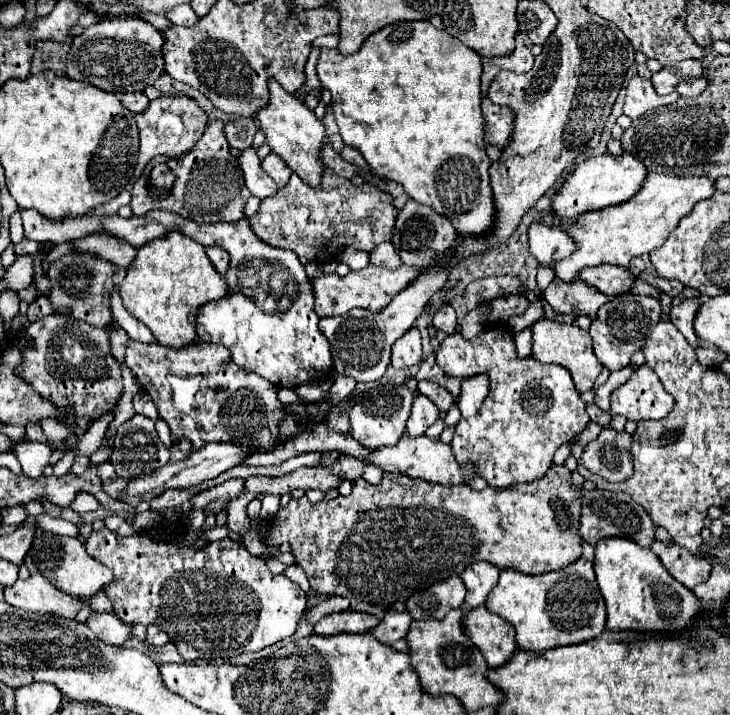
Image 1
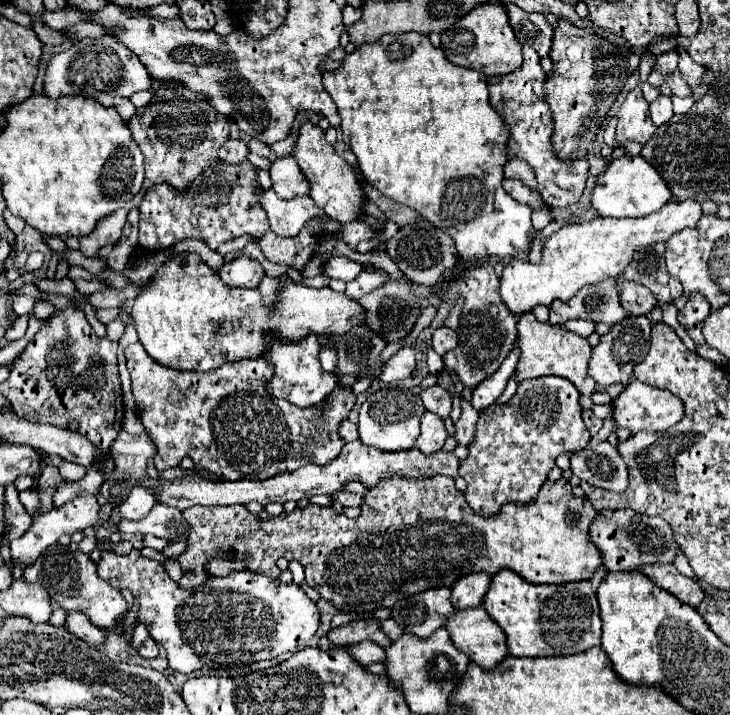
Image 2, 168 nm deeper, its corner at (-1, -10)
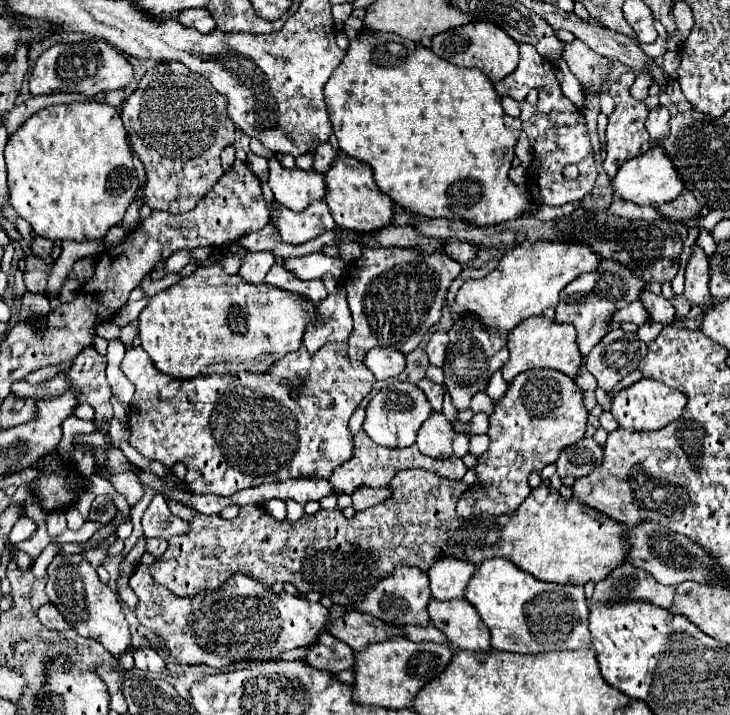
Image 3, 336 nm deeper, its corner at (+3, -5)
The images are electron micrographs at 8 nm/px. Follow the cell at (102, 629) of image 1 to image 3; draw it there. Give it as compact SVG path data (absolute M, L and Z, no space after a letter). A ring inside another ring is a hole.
M50 603L42 605L36 615L38 615L38 621L40 621L44 627L48 627L48 629L56 629L56 631L66 631L66 629L70 629L70 625L64 623L64 617L62 617L62 615L56 611L56 607L52 607Z

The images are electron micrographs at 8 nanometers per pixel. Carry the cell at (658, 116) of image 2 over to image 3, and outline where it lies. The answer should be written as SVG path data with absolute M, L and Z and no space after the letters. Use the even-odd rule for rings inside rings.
M656 107L650 111L646 119L646 129L650 133L650 143L660 145L668 135L670 135L670 113L666 107Z

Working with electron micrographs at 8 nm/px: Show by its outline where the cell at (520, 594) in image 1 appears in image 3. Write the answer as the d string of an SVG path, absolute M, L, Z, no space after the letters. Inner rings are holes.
M494 557L480 563L464 591L466 601L478 611L490 631L490 645L498 651L544 653L562 649L588 649L588 605L584 589L576 585L556 585L534 579L512 561Z

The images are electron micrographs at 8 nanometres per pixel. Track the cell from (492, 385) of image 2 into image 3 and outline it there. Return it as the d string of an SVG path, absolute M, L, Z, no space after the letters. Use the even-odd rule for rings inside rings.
M496 371L496 373L490 377L490 383L488 383L486 393L488 393L494 401L502 401L502 397L506 395L506 391L508 391L508 383L502 379L502 373Z

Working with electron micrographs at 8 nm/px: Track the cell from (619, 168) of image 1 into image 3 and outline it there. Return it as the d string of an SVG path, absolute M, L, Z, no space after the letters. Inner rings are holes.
M660 147L650 149L644 155L638 155L636 159L630 159L628 163L624 163L620 167L620 171L616 173L616 177L612 179L612 189L628 201L634 201L638 205L650 205L650 207L660 207L662 203L668 203L672 199L676 199L682 189L684 183L678 177L678 171L674 167L674 163L670 161L668 153L662 151Z

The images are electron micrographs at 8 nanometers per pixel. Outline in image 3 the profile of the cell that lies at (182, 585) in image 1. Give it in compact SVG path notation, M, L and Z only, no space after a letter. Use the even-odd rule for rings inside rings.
M138 565L134 575L130 577L130 589L138 597L136 617L138 621L152 629L170 649L172 657L176 657L180 663L202 663L208 667L228 667L240 661L268 661L270 657L290 651L296 647L308 647L316 643L318 635L328 627L330 623L330 611L320 603L310 603L308 599L290 595L290 593L272 593L270 587L264 587L262 583L256 583L254 579L248 579L246 575L232 575L224 587L216 591L202 591L200 593L200 605L196 605L196 597L176 597L166 587L154 583L150 571L146 565Z

